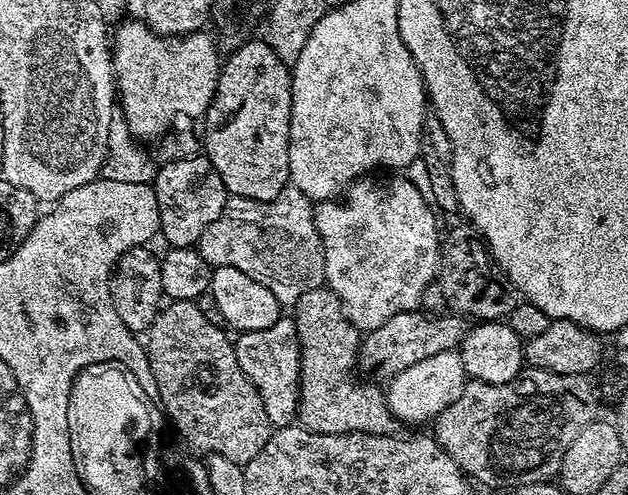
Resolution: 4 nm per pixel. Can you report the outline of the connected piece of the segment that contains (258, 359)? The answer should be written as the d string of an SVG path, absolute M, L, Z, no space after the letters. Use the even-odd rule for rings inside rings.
M279 317L268 329L241 332L233 340L236 361L244 369L244 377L256 385L264 401L271 428L291 426L298 418L300 393L300 341L298 325L293 318ZM238 338L238 339L237 339Z

